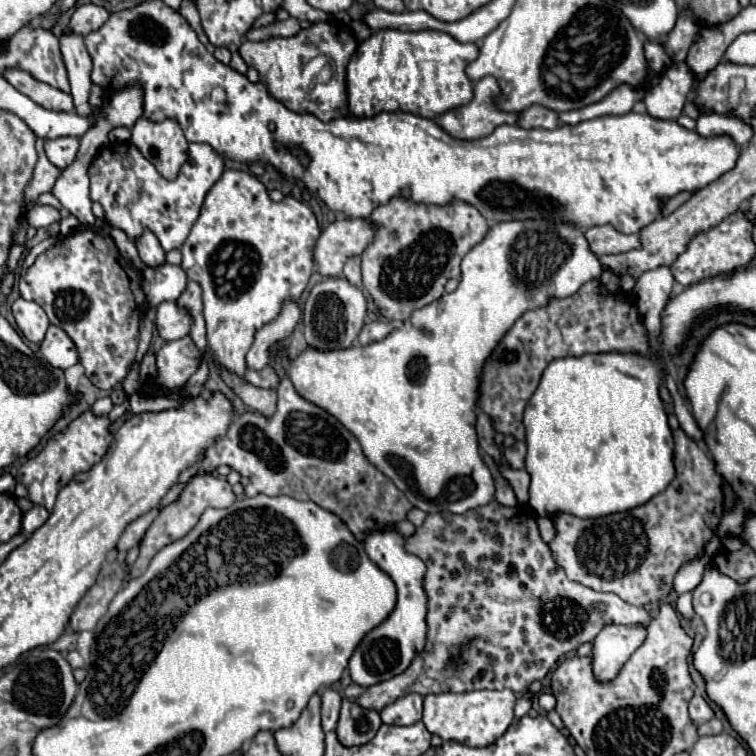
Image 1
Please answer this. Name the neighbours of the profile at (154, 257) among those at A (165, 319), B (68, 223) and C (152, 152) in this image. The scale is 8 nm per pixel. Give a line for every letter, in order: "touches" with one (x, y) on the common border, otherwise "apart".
A: apart
B: apart
C: apart

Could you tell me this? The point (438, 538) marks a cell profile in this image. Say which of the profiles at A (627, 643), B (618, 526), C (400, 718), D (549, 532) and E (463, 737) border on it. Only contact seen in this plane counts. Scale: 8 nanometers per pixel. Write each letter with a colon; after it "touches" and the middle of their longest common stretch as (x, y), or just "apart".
A: touches (617, 623)
B: touches (586, 585)
C: touches (399, 697)
D: touches (539, 532)
E: touches (473, 690)

